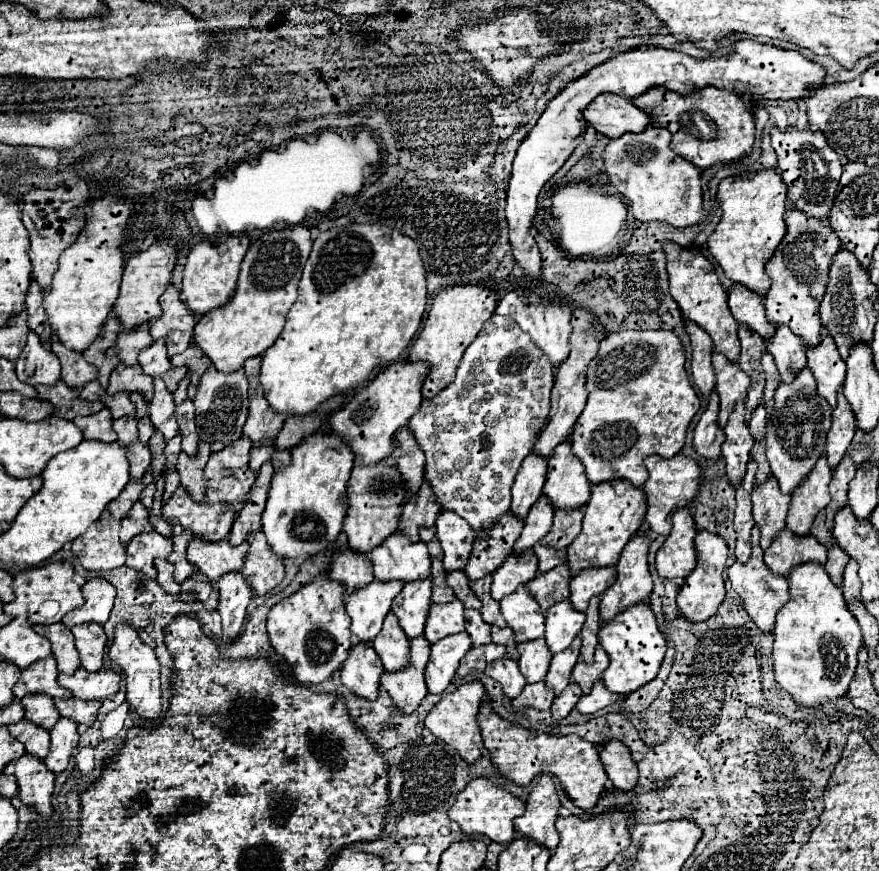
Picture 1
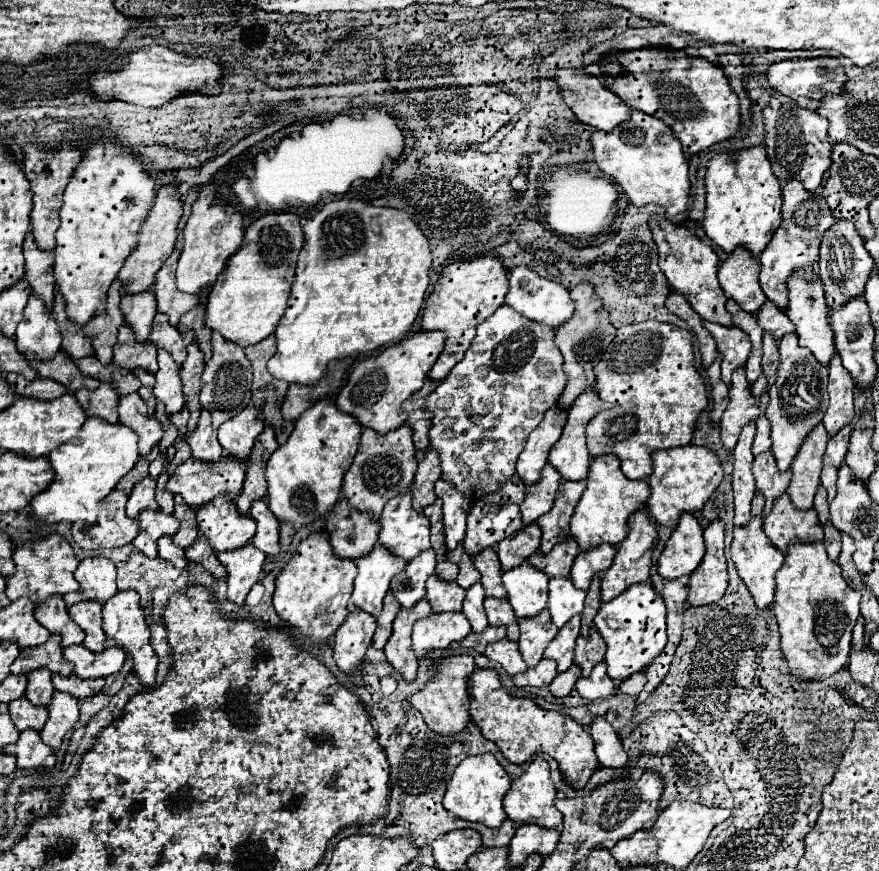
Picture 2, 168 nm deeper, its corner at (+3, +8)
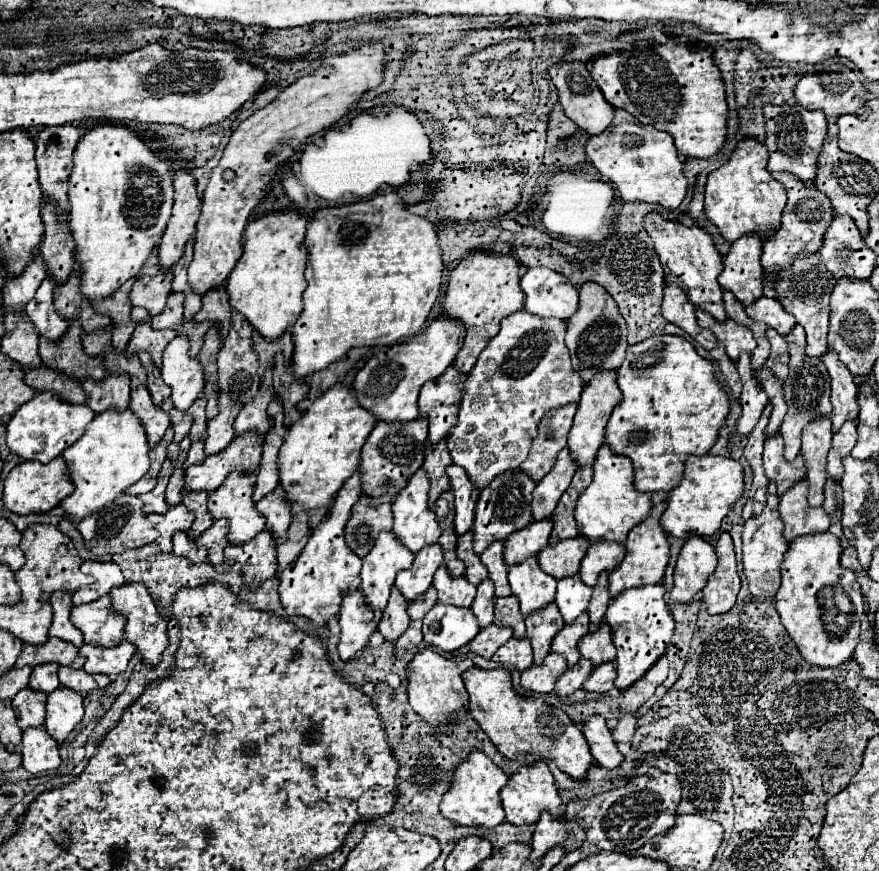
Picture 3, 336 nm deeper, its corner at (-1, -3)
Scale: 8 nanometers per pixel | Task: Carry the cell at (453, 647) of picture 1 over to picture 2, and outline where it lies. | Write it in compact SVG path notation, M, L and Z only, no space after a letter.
M431 613L413 627L413 651L419 659L433 651L447 649L449 643L461 641L471 633L471 625L463 613Z

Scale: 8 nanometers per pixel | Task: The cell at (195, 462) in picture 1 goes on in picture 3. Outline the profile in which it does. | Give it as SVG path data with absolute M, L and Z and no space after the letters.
M221 394L219 398L219 414L209 420L207 426L207 442L205 442L205 452L207 454L217 454L221 452L235 436L233 432L233 422L237 412L241 410L239 404L235 404L227 394Z

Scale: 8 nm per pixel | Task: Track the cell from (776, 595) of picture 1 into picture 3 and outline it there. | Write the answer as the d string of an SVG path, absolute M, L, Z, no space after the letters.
M769 482L767 506L763 508L761 514L749 518L745 522L745 530L743 530L743 572L749 580L751 594L759 600L767 600L767 598L775 596L775 592L779 590L779 584L781 584L779 564L789 546L789 542L783 536L783 520L779 516L779 496L775 490L777 490L777 486L773 482Z

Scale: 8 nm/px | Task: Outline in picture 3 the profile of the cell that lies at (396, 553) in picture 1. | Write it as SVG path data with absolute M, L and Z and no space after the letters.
M419 468L409 478L409 484L403 488L401 496L397 496L397 500L393 502L393 532L413 554L419 552L423 546L437 542L441 536L437 516L427 504L427 492L429 474Z

